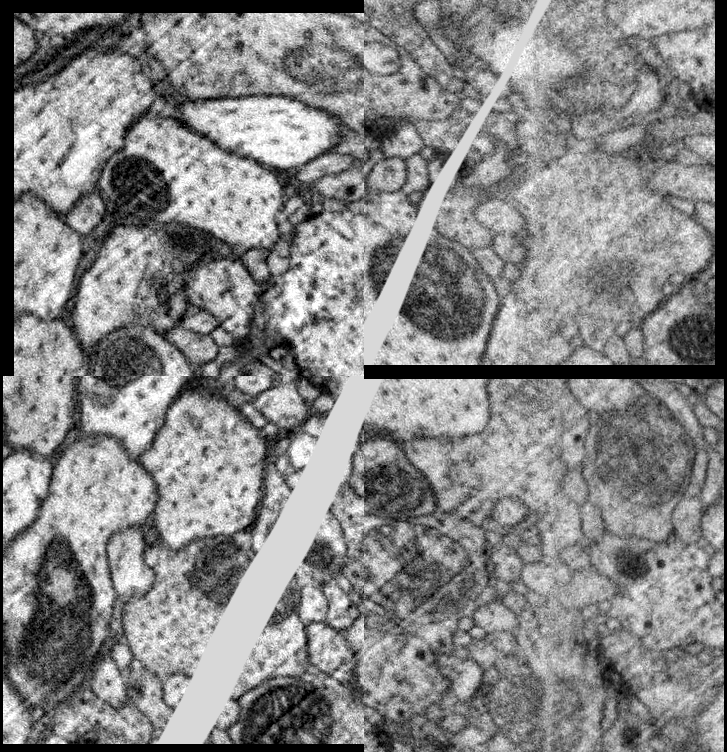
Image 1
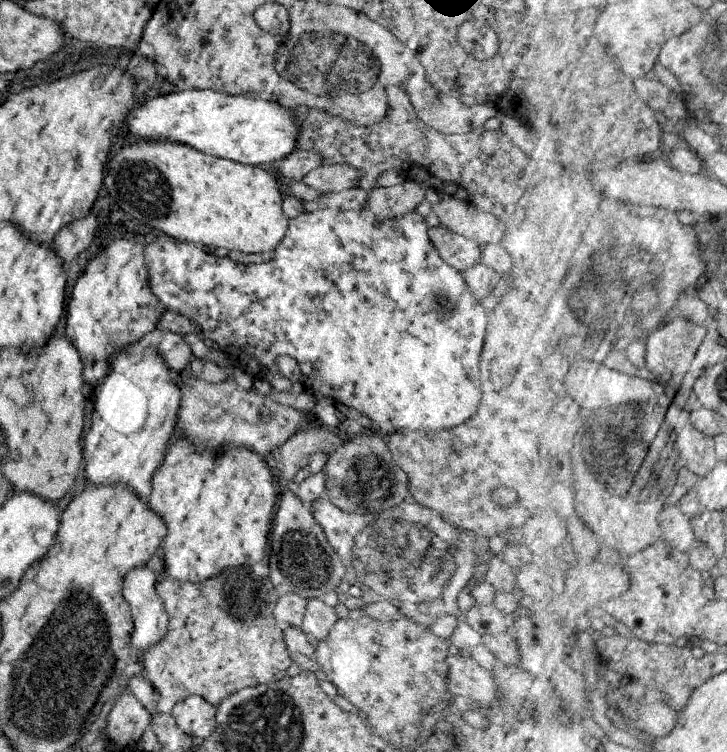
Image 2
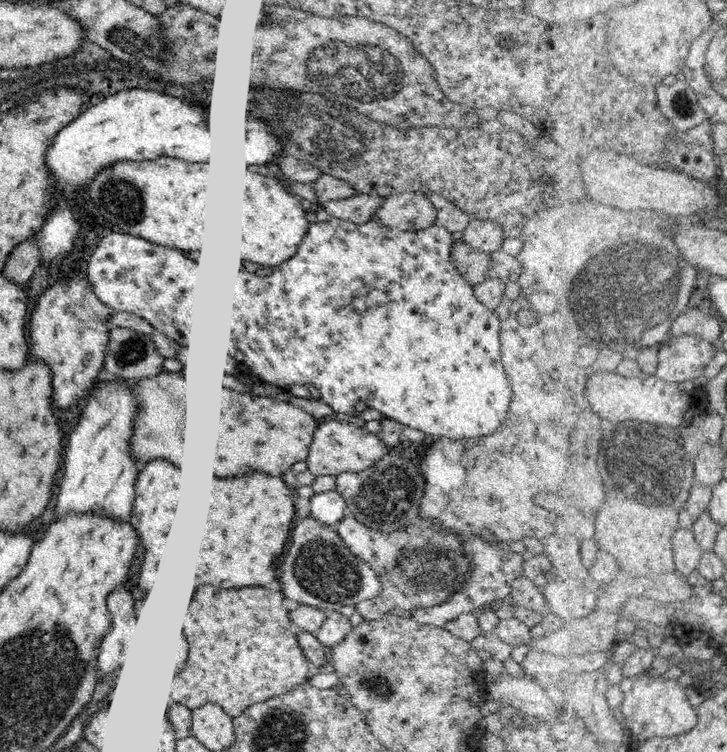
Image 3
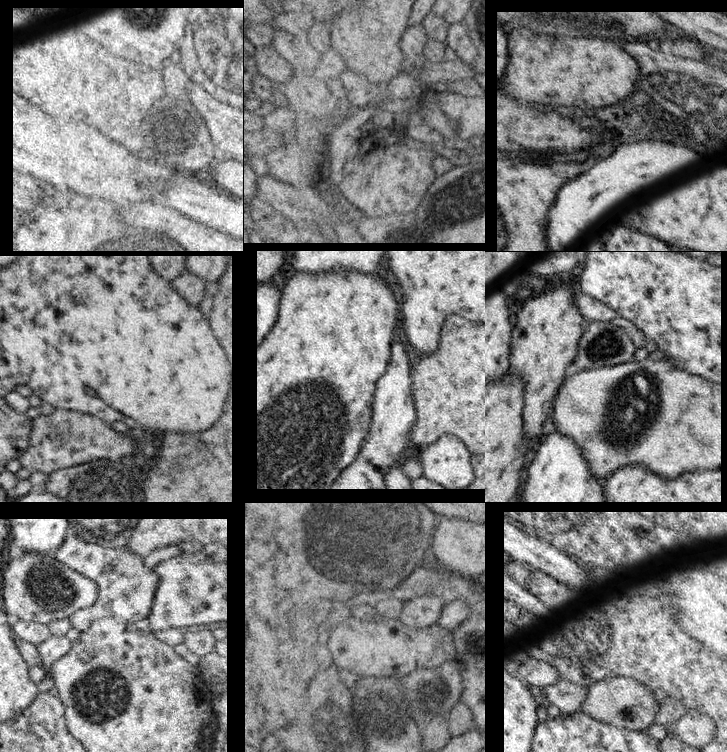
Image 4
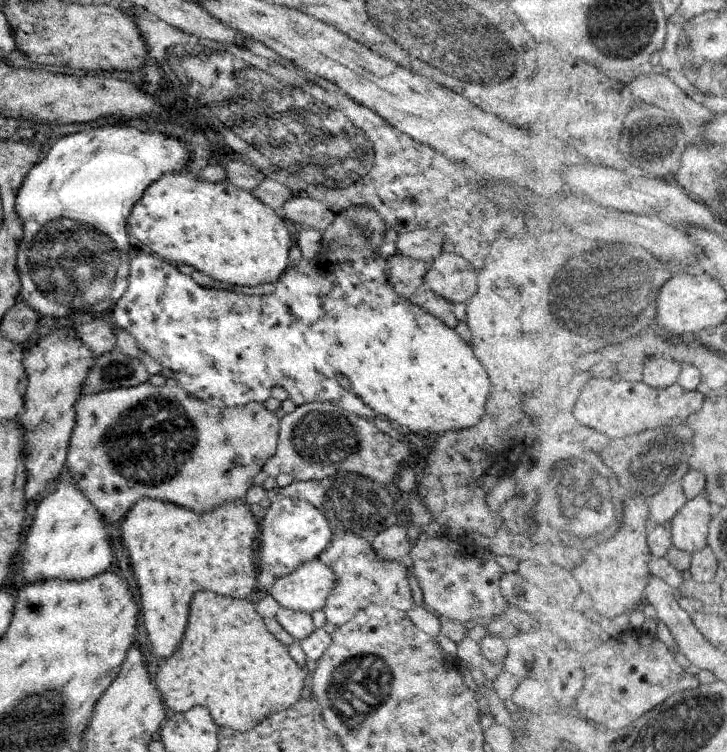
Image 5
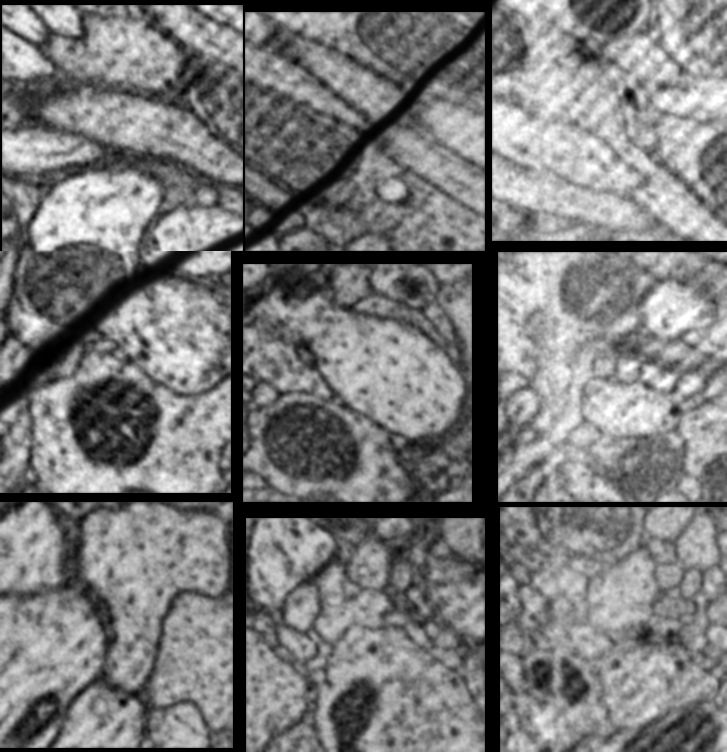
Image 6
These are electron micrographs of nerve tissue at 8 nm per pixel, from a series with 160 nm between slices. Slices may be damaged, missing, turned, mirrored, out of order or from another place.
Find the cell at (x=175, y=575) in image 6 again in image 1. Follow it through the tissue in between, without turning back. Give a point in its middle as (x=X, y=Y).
(x=209, y=463)

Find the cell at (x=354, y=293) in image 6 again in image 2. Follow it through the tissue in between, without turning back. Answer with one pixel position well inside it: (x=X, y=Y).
(x=459, y=252)

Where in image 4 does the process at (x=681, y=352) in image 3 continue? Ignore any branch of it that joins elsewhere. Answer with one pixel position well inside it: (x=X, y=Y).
(x=423, y=612)

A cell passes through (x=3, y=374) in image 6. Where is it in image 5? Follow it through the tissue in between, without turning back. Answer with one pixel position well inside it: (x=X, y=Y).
(x=19, y=322)

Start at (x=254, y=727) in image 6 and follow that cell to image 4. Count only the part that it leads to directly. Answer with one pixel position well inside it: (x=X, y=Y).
(x=478, y=385)

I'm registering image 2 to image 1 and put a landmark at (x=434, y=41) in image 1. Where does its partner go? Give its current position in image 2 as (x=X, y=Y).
(x=449, y=54)

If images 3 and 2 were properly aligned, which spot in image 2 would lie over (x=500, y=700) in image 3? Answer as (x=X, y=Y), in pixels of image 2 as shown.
(x=476, y=696)

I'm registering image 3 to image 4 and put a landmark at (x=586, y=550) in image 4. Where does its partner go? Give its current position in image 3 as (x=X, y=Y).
(x=329, y=13)

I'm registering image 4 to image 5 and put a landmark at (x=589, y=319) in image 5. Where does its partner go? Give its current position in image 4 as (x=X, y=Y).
(x=345, y=563)

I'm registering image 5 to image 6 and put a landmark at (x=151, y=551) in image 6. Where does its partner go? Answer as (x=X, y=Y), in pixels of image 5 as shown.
(x=168, y=564)

